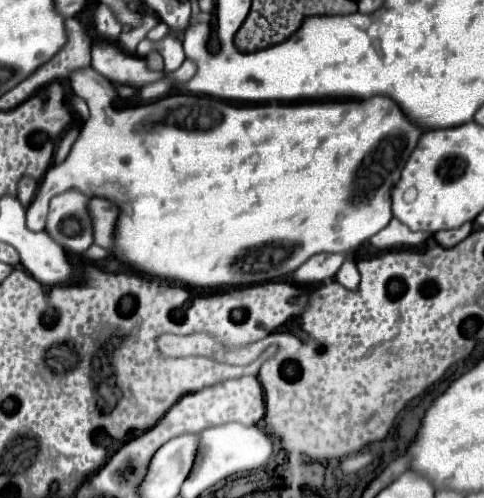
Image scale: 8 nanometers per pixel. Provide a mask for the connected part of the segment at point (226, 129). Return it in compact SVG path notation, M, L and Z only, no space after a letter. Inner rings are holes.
M92 67L86 69L76 69L70 75L70 87L72 91L88 99L90 107L90 119L84 123L68 159L60 165L54 165L48 169L44 175L44 181L38 187L38 193L26 210L26 223L32 231L42 231L46 225L46 218L49 210L49 202L52 197L68 191L70 187L82 189L89 197L106 197L120 207L120 217L118 217L118 235L116 235L116 257L132 265L136 271L168 281L180 281L190 287L236 287L236 285L248 285L248 283L262 283L270 281L274 277L288 275L296 271L306 259L310 259L316 253L348 253L356 251L360 243L376 235L380 229L384 229L390 219L390 191L396 185L396 155L398 155L398 177L402 167L406 165L410 153L418 145L424 129L412 123L404 111L390 99L390 97L370 97L362 101L328 101L328 103L292 103L292 105L228 105L222 101L212 101L210 97L190 97L190 95L168 95L164 99L158 99L154 103L146 103L142 107L134 109L114 109L114 87L110 85L108 79L104 79L98 71ZM266 245L276 245L276 247L286 247L290 249L290 255L284 259L284 263L270 267L268 271L252 271L252 273L242 273L236 271L234 265L238 259L244 259L250 251L256 251Z

